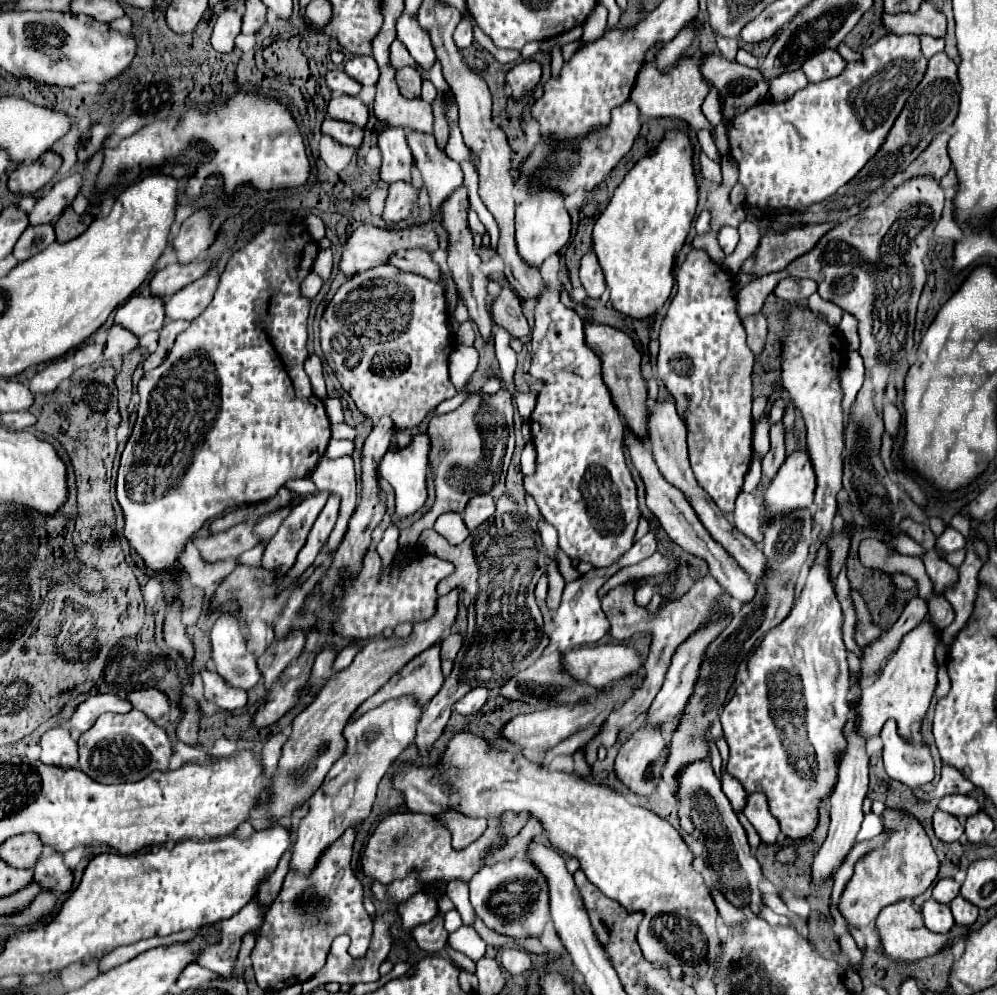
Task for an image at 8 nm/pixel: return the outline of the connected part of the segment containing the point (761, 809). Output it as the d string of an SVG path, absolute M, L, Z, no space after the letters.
M750 793L746 797L744 815L754 825L754 829L758 831L758 835L764 843L770 843L770 845L780 843L780 839L782 839L780 823L772 817L772 813L768 809L768 801L764 799L764 793Z

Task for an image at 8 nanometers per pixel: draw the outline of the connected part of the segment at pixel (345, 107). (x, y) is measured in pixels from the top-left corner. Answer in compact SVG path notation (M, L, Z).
M340 95L328 103L328 117L336 121L348 121L364 129L368 123L368 107L358 97Z

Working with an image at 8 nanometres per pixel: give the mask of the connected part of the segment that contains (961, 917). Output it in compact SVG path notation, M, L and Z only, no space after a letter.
M956 897L952 903L950 903L950 909L952 909L952 915L956 919L958 925L972 925L976 923L978 919L978 907L972 905L970 901L962 899L962 897Z

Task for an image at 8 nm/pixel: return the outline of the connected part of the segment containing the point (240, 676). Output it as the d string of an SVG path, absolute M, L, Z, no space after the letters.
M224 613L212 627L212 659L228 685L252 689L260 681L254 655L246 649L246 639L238 617Z

